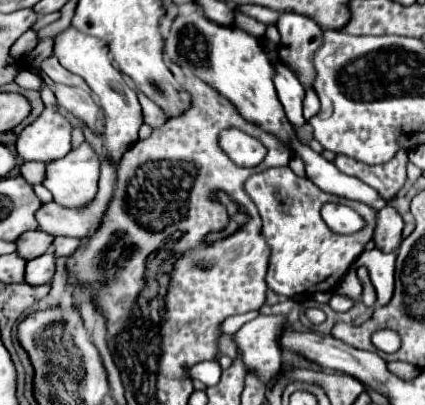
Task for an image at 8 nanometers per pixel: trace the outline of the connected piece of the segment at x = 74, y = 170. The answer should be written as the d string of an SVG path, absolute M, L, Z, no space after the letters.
M81 143L77 149L69 151L65 157L47 163L43 185L51 191L53 201L59 203L61 207L67 207L67 209L85 207L87 203L91 203L91 199L95 199L95 193L97 193L99 163L101 159L95 155L95 151L87 143Z

